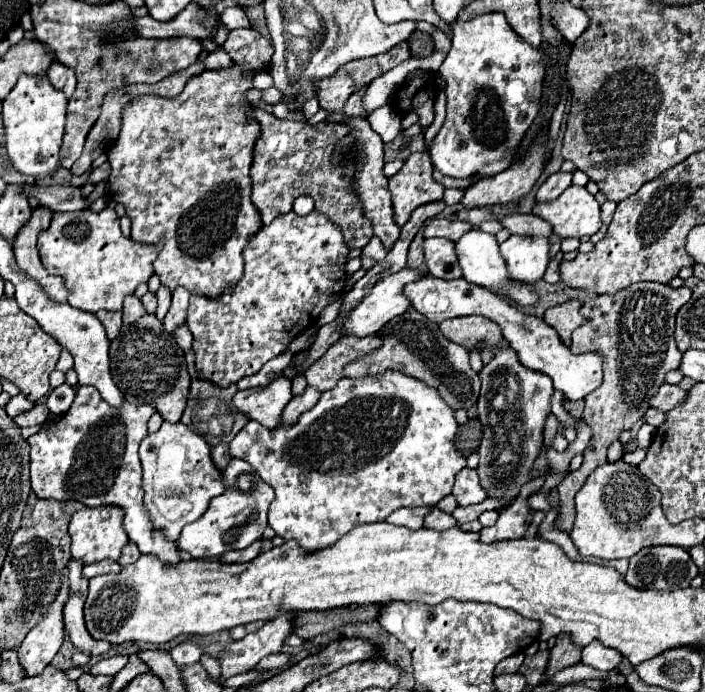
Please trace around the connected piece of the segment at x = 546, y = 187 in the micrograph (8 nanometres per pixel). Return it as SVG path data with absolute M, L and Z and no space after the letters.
M558 171L558 173L550 175L536 191L536 203L548 203L552 199L558 199L562 195L562 191L570 187L570 183L572 183L572 173Z

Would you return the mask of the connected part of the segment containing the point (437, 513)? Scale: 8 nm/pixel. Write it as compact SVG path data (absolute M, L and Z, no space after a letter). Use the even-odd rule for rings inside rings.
M434 507L432 513L428 513L426 519L424 519L424 527L444 531L444 529L456 527L456 519L452 515L448 515L448 513L442 513L438 507Z

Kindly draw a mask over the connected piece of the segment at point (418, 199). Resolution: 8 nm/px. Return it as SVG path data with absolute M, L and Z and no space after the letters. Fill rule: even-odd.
M426 151L412 153L404 159L402 169L388 179L388 189L392 193L394 221L404 225L410 213L424 203L438 201L444 195L444 187L432 177L432 163Z

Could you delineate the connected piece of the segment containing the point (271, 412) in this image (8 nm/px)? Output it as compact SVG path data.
M278 377L268 387L238 391L232 399L232 405L240 413L248 415L248 419L254 419L260 425L264 425L268 429L274 429L276 423L280 421L282 409L292 399L290 385L292 385L290 379Z

